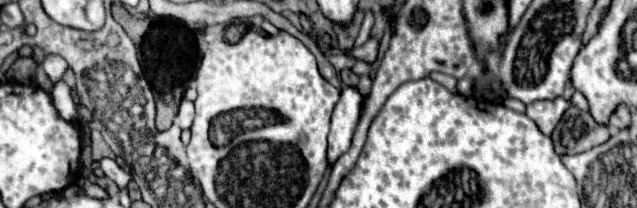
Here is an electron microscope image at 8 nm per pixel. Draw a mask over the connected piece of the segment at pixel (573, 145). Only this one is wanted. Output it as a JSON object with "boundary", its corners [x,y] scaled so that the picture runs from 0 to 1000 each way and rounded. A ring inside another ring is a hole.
{"boundary":[[[890,519],[881,587],[868,625],[868,702],[878,750],[912,740],[956,673],[956,615],[940,606],[925,538],[909,519]]]}

